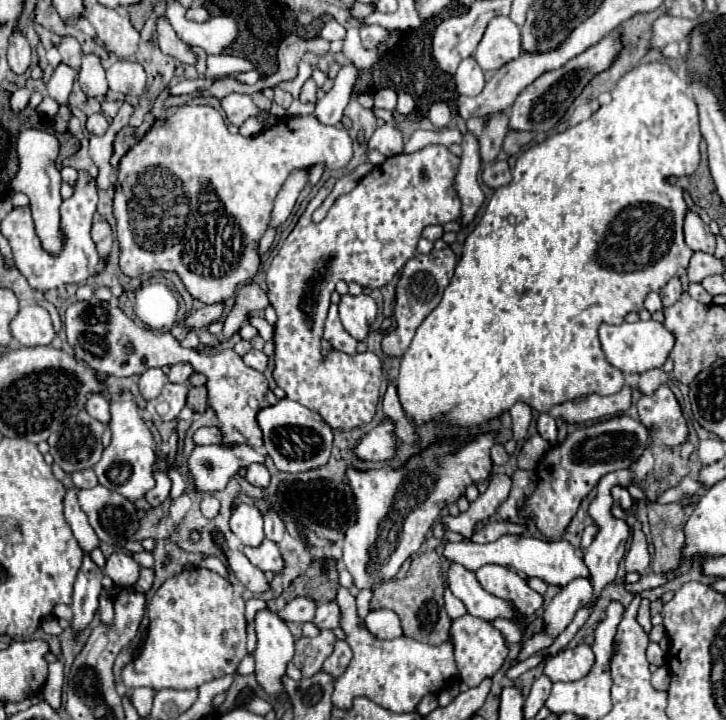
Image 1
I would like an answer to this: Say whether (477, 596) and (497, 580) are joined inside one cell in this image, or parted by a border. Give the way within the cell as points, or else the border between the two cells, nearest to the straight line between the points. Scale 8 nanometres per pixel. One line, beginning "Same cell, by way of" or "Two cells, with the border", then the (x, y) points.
Two cells, with the border (475, 573), (480, 586), (484, 590), (494, 594), (499, 599), (511, 600), (516, 605), (516, 608), (521, 610), (527, 617)

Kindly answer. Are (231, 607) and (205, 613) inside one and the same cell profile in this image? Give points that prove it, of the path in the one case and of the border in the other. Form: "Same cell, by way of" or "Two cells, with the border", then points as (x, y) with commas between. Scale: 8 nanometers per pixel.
Same cell, by way of (218, 612)

